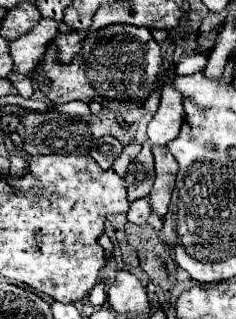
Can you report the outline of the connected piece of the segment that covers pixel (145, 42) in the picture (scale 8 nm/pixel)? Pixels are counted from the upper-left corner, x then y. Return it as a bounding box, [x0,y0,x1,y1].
[39,24,163,112]

